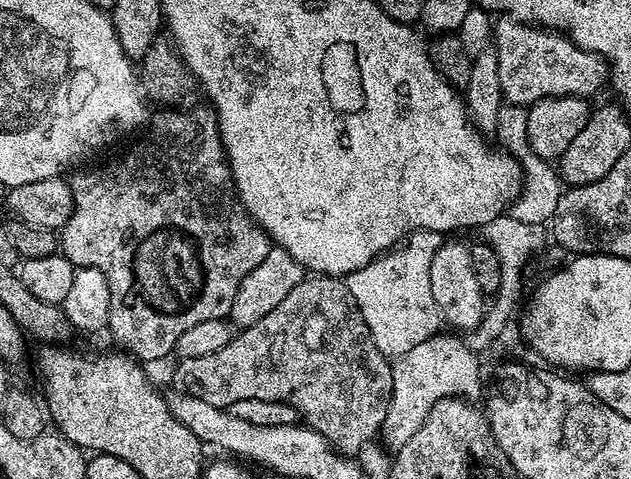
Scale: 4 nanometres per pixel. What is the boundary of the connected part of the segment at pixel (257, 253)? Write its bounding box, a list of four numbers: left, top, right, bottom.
[58,104,270,363]

